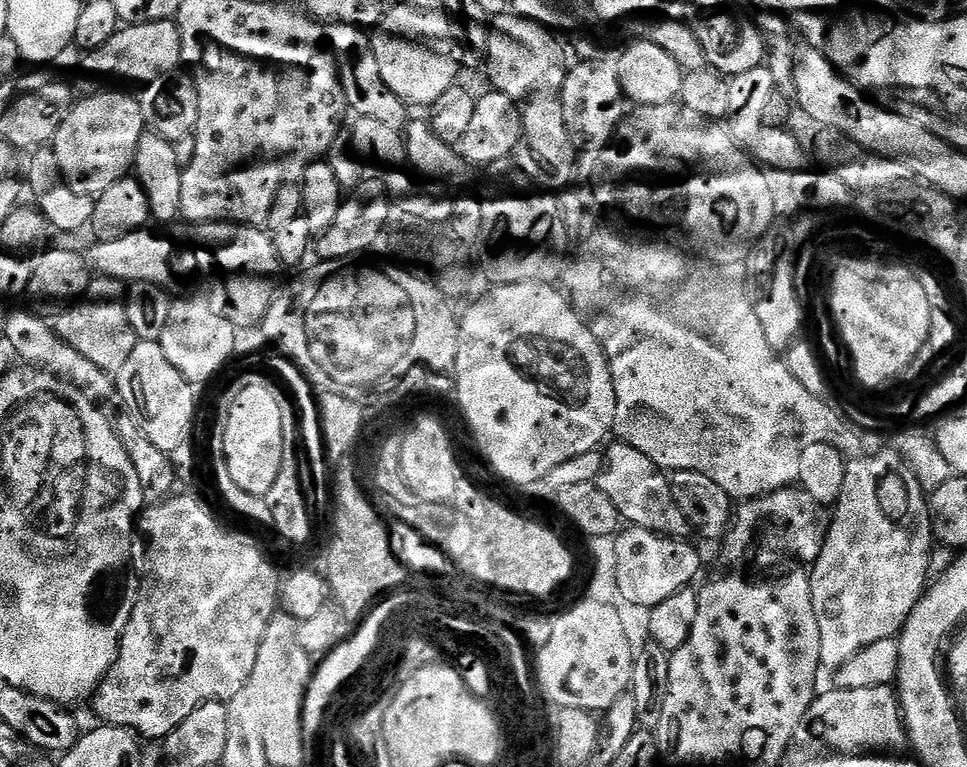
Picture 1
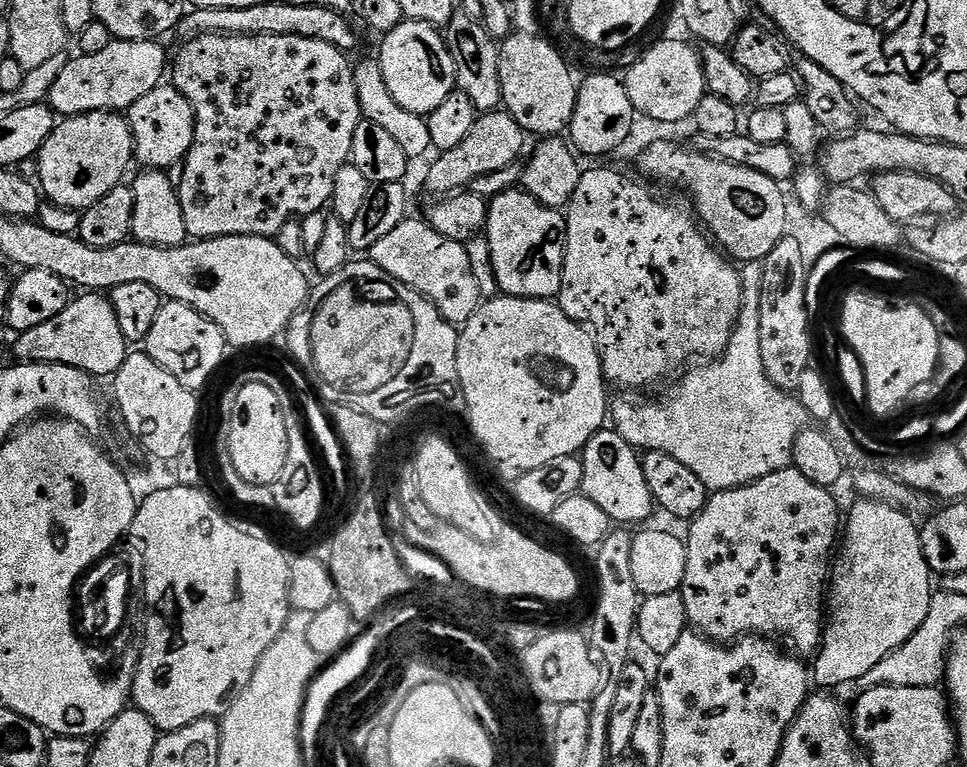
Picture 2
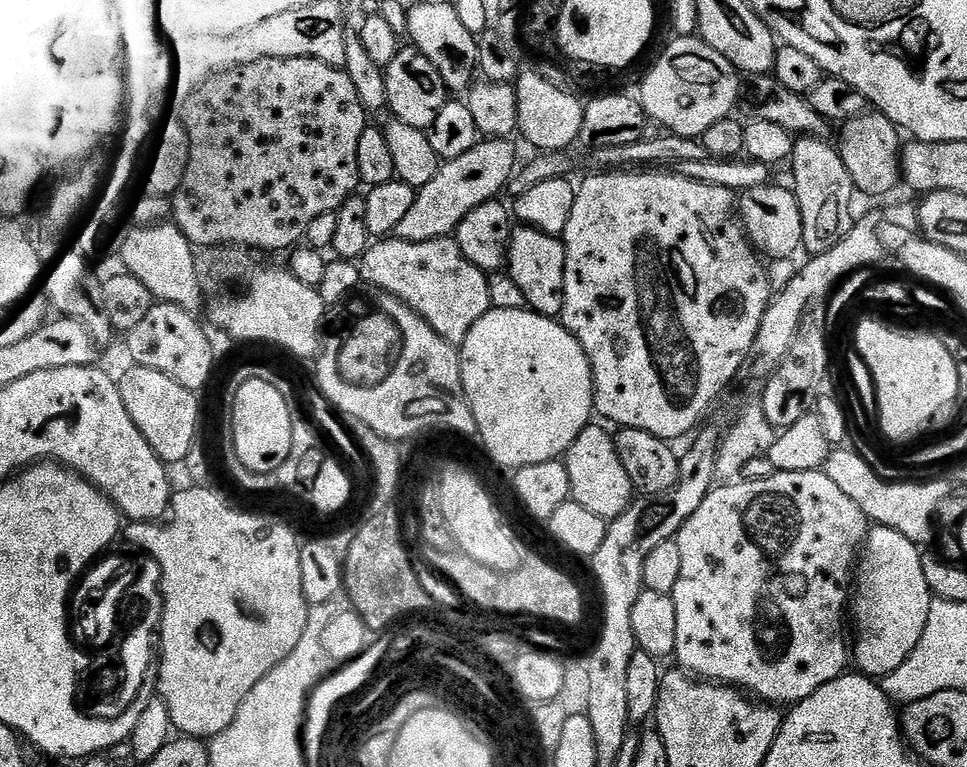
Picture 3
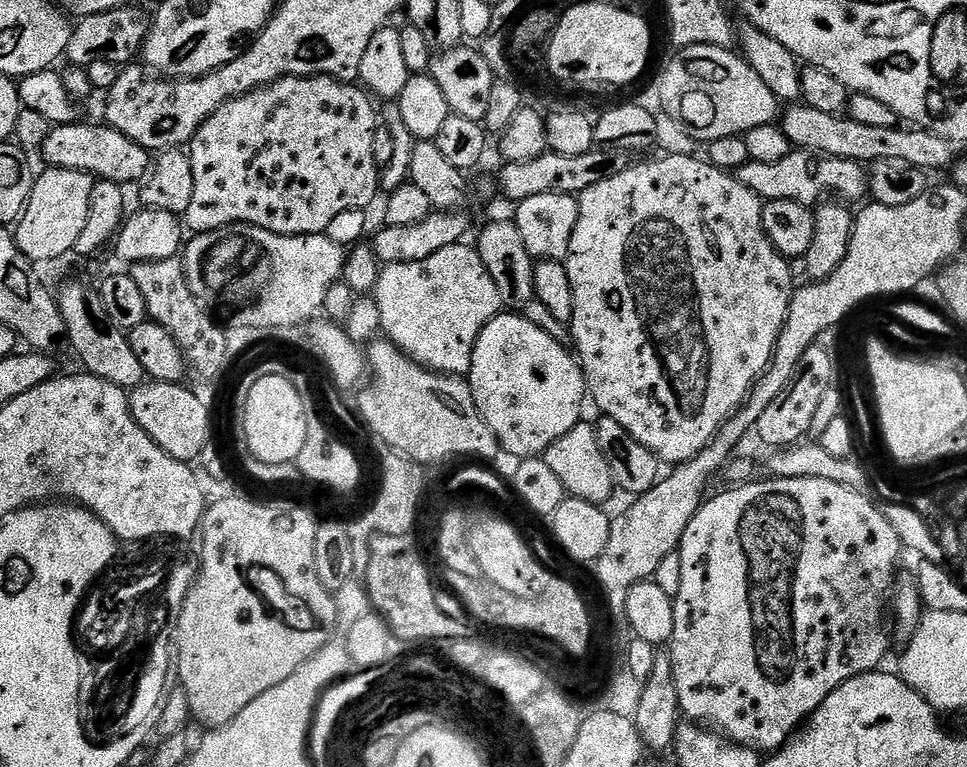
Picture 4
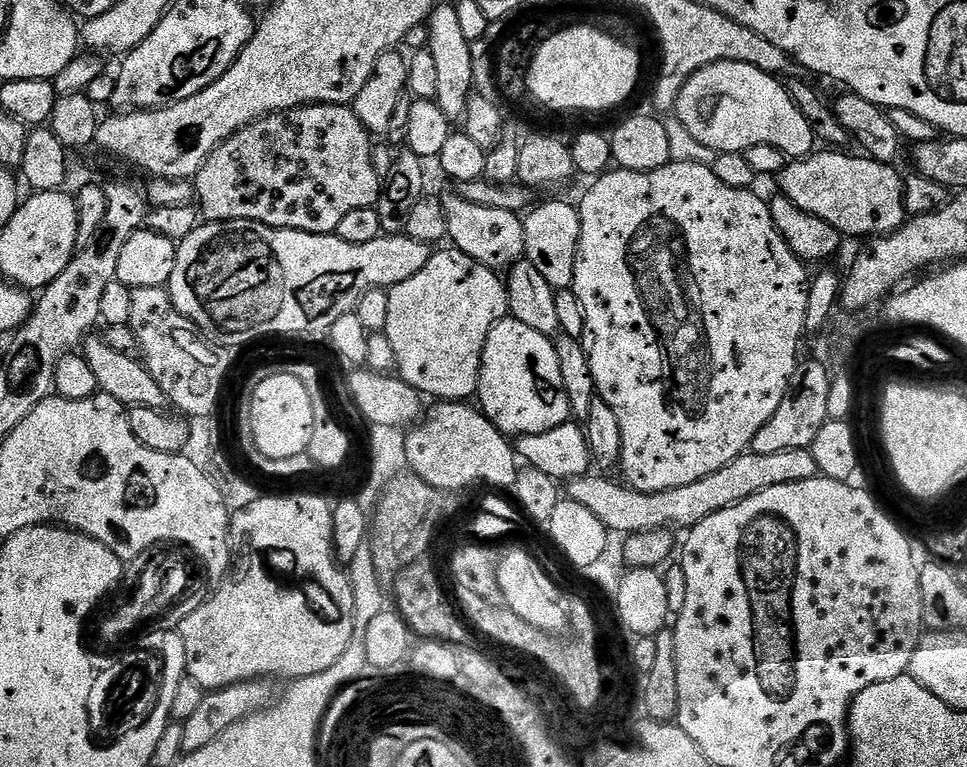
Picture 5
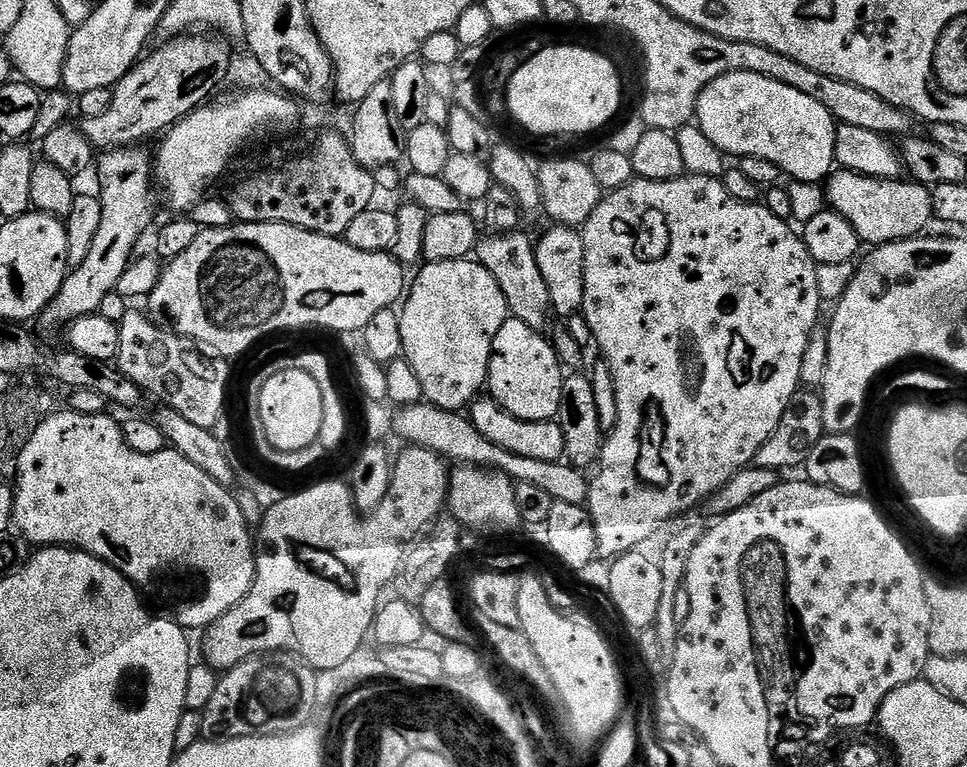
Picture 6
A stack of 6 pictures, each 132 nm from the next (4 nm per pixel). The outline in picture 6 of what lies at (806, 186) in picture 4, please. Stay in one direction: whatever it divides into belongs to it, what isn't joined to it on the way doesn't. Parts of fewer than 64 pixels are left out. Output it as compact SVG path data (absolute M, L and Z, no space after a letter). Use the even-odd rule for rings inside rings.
M843 170L833 171L826 181L827 203L831 211L842 214L865 245L893 244L921 235L928 223L933 223L932 193L929 185L908 178L883 180Z

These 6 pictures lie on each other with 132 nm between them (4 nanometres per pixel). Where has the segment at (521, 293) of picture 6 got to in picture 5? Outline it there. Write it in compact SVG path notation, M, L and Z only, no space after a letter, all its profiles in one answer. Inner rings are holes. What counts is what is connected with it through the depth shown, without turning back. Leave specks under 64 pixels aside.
M459 194L445 195L443 201L447 239L459 252L474 258L474 262L482 262L482 266L497 270L512 268L524 256L524 222L517 213L478 206L474 202L466 202L466 198Z

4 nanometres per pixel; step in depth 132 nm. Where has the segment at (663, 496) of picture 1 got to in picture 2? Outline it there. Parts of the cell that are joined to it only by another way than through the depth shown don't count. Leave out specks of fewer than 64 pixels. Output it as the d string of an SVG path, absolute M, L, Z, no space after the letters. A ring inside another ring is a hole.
M601 430L590 438L580 456L582 462L582 492L606 510L609 521L620 526L640 524L648 520L654 513L654 501L650 494L650 486L646 486L646 474L642 474L642 456L637 449L631 448L614 430Z

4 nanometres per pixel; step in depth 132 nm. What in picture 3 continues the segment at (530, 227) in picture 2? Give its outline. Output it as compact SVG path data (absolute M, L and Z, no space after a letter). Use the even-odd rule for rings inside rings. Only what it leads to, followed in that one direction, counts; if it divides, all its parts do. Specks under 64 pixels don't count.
M527 226L517 227L510 239L506 266L508 275L522 290L527 305L544 316L559 317L565 301L565 248L557 237Z

